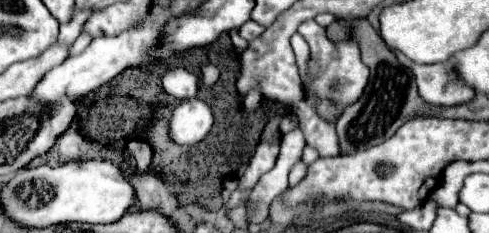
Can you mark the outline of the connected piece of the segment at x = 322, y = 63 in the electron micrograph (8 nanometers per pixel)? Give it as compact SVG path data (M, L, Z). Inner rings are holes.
M314 19L306 20L298 27L298 33L310 43L310 77L312 91L320 97L328 97L336 101L340 107L346 107L360 99L366 83L368 83L368 67L360 61L360 51L356 43L332 43L326 37L326 29L322 29Z

